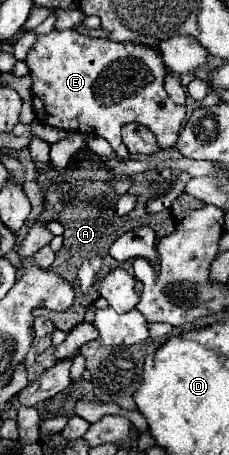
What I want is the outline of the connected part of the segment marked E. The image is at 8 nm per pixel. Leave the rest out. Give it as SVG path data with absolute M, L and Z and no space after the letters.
M51 30L49 34L37 36L35 44L25 56L25 64L31 76L31 94L35 120L47 126L55 126L67 132L79 134L97 134L103 136L119 158L125 158L129 152L121 142L121 128L129 122L145 124L157 138L161 148L171 148L177 140L185 118L185 106L177 106L165 92L165 64L157 50L139 46L139 44L121 44L109 38L91 38L75 30Z

